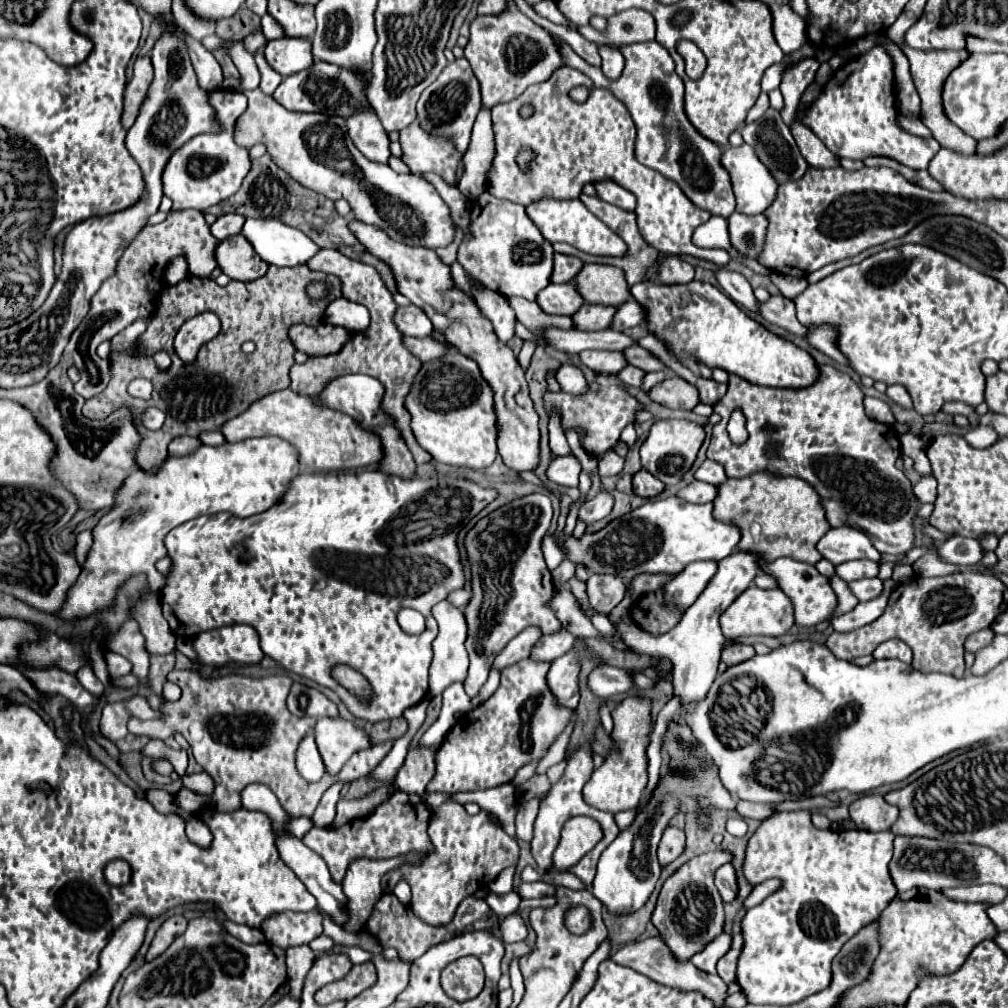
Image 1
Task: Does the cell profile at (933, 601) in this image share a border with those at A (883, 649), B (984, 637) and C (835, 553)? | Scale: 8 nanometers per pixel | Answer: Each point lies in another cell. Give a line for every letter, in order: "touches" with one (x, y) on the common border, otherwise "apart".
A: touches (902, 641)
B: touches (970, 634)
C: apart

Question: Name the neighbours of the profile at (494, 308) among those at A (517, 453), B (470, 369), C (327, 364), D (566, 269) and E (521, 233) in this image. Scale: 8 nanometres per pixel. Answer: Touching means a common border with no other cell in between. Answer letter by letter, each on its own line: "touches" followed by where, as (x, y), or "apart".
A: touches (490, 323)
B: apart
C: apart
D: apart
E: touches (496, 291)

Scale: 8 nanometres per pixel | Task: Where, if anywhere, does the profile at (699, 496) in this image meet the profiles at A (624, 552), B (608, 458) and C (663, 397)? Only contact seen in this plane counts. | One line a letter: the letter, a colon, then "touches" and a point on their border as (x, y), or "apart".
A: touches (691, 502)
B: apart
C: apart

